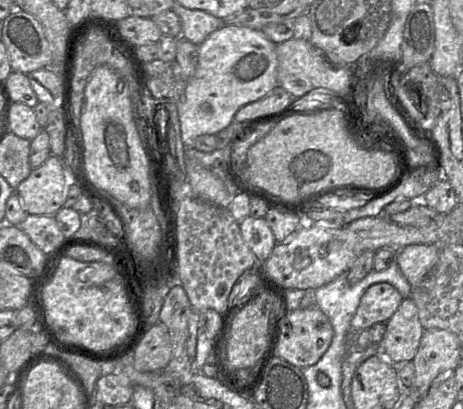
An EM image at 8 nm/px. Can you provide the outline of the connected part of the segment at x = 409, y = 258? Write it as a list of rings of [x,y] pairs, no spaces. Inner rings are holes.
[[[412,244],[400,249],[396,262],[411,286],[417,286],[437,263],[440,244]]]

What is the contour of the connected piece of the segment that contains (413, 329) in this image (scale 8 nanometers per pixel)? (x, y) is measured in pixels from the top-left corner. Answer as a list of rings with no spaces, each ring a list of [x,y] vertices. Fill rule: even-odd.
[[[411,297],[405,298],[386,322],[386,332],[378,344],[381,355],[392,364],[412,361],[424,330],[416,304]]]

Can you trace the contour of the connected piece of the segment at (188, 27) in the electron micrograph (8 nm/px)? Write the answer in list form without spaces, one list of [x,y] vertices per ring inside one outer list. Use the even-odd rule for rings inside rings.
[[[176,1],[171,10],[180,18],[181,36],[196,46],[199,46],[212,32],[225,25],[225,21],[221,18],[205,11],[185,8]]]

